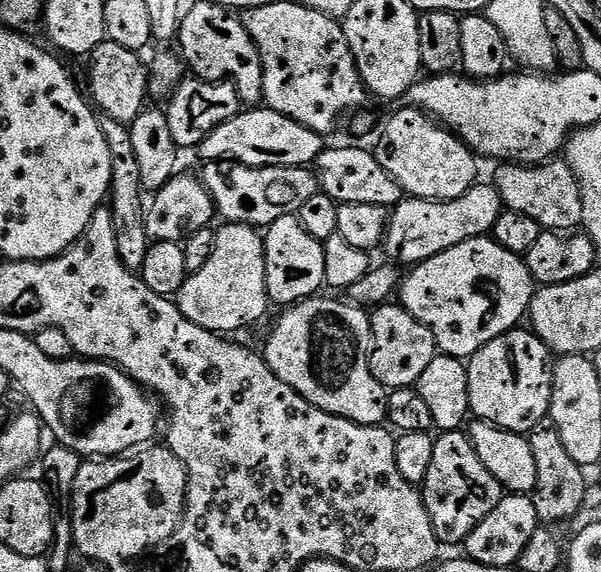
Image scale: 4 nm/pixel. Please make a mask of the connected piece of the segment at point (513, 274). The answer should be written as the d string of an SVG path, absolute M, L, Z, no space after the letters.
M490 236L469 239L465 243L457 243L457 247L449 247L449 251L441 251L441 255L433 255L428 261L414 266L411 273L401 281L401 304L429 331L433 331L435 348L440 354L470 359L485 343L510 333L520 324L519 321L528 316L531 301L535 297L537 282L531 276L526 260L513 251L505 251Z

